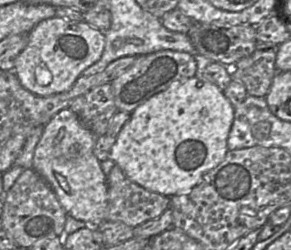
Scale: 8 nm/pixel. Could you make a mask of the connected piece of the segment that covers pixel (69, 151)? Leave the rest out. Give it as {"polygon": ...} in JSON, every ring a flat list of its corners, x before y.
{"polygon":[[69,108,60,110,44,126,34,156,32,169,53,189,67,214,98,226,108,213,107,176,94,155,96,135]]}

